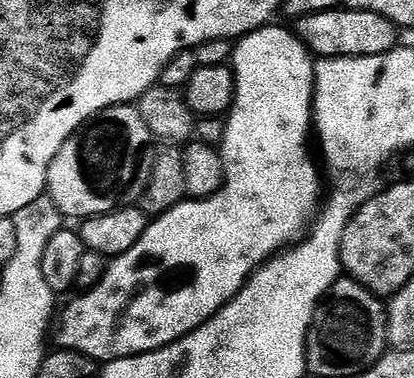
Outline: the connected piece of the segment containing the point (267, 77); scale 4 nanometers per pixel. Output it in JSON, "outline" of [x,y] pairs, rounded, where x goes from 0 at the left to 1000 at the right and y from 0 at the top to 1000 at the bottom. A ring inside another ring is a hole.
{"outline":[[[645,69],[638,74],[623,74],[614,85],[601,85],[597,95],[582,98],[563,119],[565,127],[565,169],[560,167],[560,188],[565,196],[565,280],[556,288],[551,299],[551,315],[546,317],[546,352],[541,354],[541,365],[536,368],[536,378],[531,384],[531,399],[536,407],[536,444],[546,452],[546,471],[539,484],[536,500],[524,508],[512,521],[505,524],[459,524],[452,526],[447,534],[430,540],[415,556],[406,556],[396,563],[396,569],[384,571],[379,577],[365,579],[353,598],[353,614],[338,630],[338,640],[329,640],[329,651],[319,651],[319,661],[309,661],[297,672],[297,677],[280,677],[273,680],[263,690],[256,722],[251,725],[251,735],[237,749],[227,762],[215,767],[200,770],[196,778],[198,783],[188,783],[181,788],[179,796],[171,799],[169,807],[162,810],[159,817],[150,825],[150,849],[140,857],[140,905],[135,905],[140,921],[162,921],[174,931],[191,931],[193,937],[203,937],[213,947],[222,947],[229,958],[263,958],[268,952],[287,952],[290,947],[309,947],[312,942],[345,942],[353,931],[377,931],[386,921],[401,921],[408,910],[425,907],[428,899],[435,894],[444,894],[452,889],[464,873],[473,873],[483,865],[498,847],[507,847],[510,841],[522,833],[527,823],[536,817],[539,810],[546,807],[556,794],[563,794],[565,783],[582,767],[585,759],[594,754],[594,743],[604,738],[606,730],[614,728],[616,717],[633,706],[635,698],[643,696],[645,688],[652,685],[657,677],[671,675],[674,667],[684,664],[693,651],[708,648],[713,638],[722,632],[751,601],[754,585],[766,574],[773,558],[773,532],[780,526],[783,519],[783,497],[778,508],[778,476],[768,468],[768,444],[758,437],[758,423],[749,415],[749,392],[739,384],[739,368],[751,368],[754,360],[754,288],[758,280],[758,175],[761,161],[754,156],[754,140],[746,127],[739,124],[737,116],[729,114],[727,106],[720,103],[717,93],[708,82],[700,85],[691,74],[662,74],[664,69]]]}

